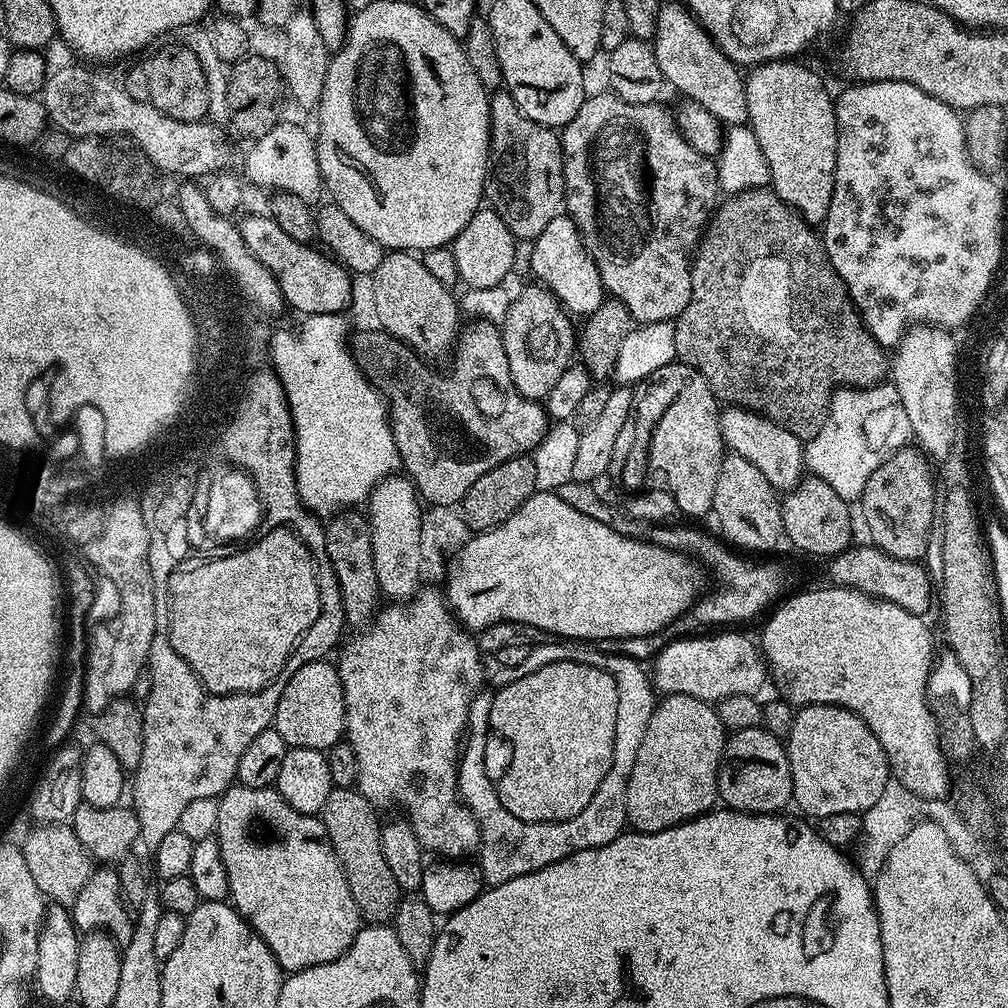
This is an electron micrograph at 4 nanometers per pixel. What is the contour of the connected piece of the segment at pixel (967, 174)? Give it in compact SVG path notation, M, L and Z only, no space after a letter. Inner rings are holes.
M870 80L856 82L853 88L835 97L836 106L836 169L834 170L834 194L830 198L830 210L822 225L824 249L834 270L848 287L852 304L860 311L870 335L885 350L895 349L909 327L917 322L929 326L956 324L964 320L983 296L988 277L997 277L1004 254L1004 196L993 177L972 163L968 154L966 124L961 113L946 102L918 90L910 82Z

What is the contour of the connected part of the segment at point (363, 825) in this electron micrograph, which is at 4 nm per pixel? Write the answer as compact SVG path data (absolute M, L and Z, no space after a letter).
M333 787L330 798L326 798L326 806L322 819L328 831L328 841L332 843L334 854L346 874L346 882L350 886L350 894L358 906L361 917L368 924L388 924L395 921L396 911L402 899L402 889L390 874L390 866L386 866L386 858L382 855L378 810L355 787Z

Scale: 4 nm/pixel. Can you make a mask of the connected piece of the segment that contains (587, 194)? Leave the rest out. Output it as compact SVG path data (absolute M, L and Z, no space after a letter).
M605 90L601 96L589 95L584 104L574 114L574 118L564 125L560 136L560 145L564 151L564 207L567 215L578 226L582 242L594 258L594 266L598 266L598 274L604 283L605 293L613 300L622 301L629 311L631 319L637 325L648 323L662 323L664 321L675 321L677 316L686 310L692 293L692 261L694 253L700 243L700 238L708 226L709 219L717 207L716 195L721 195L719 178L717 176L717 165L709 157L699 153L687 141L676 124L675 115L663 108L663 103L654 104L631 104L620 96Z

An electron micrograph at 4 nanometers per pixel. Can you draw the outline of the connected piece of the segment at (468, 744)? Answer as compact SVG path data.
M547 642L535 645L526 654L522 668L525 673L532 672L555 660L594 664L608 671L616 680L618 712L612 768L602 778L601 785L598 786L589 804L576 817L543 824L520 821L506 810L505 806L502 806L496 793L497 785L492 776L488 777L488 734L490 735L488 715L491 714L492 701L487 695L485 697L484 694L477 695L472 701L466 739L458 756L458 783L461 800L472 811L480 827L478 869L483 877L483 883L488 886L522 878L522 874L534 874L578 850L606 846L606 842L614 842L614 838L621 836L628 824L626 786L630 782L630 774L638 758L638 750L642 747L642 738L646 738L646 726L650 726L652 711L658 703L649 669L639 660L614 653L599 652L595 647L585 646L580 642Z

